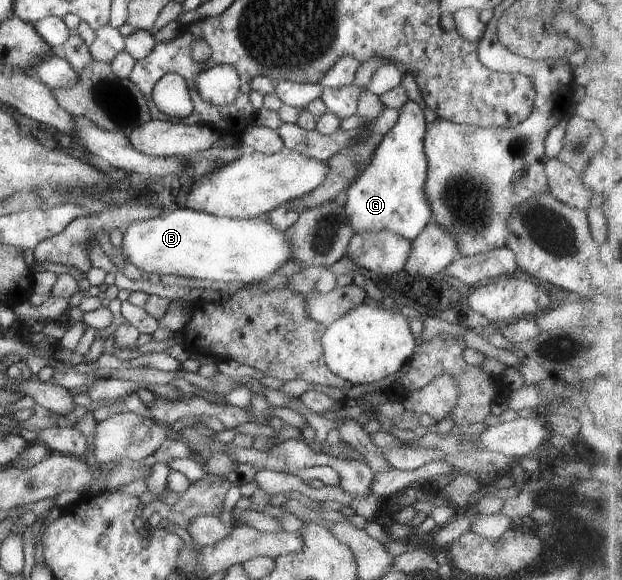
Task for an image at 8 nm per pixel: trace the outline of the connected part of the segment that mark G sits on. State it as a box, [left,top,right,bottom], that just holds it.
[344,100,430,241]

